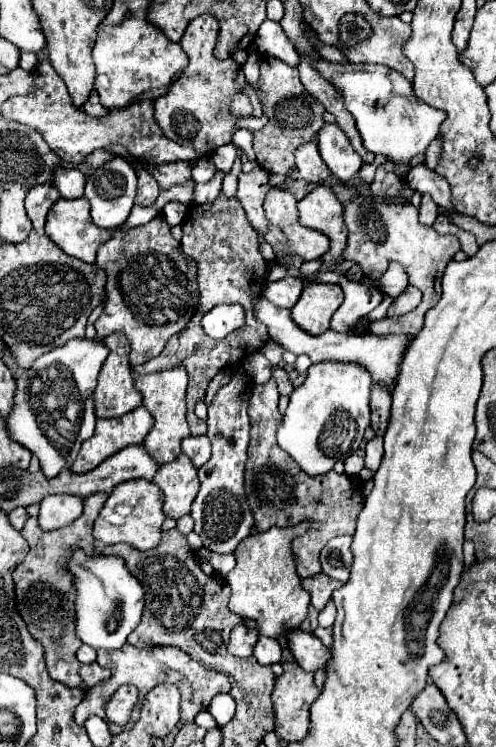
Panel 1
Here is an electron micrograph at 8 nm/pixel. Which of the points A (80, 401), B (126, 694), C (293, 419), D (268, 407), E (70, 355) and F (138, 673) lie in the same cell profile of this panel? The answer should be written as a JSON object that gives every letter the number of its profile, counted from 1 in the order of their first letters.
{"A":1,"B":2,"C":3,"D":4,"E":1,"F":5}

